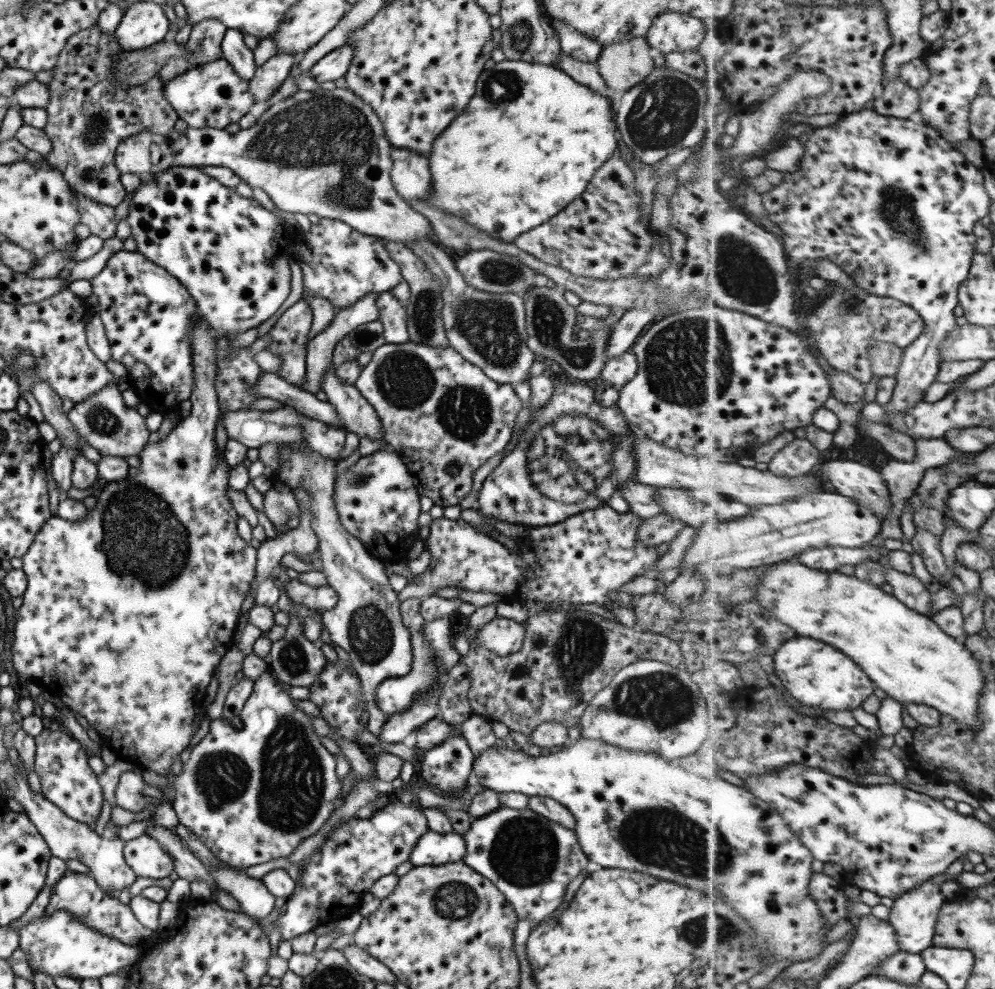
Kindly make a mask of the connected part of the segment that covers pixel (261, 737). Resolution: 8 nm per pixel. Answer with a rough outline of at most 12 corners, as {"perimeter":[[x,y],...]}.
{"perimeter":[[267,671],[170,803],[234,869],[291,855],[342,780]]}

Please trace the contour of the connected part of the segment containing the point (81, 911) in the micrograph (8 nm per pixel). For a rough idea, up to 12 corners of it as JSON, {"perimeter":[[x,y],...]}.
{"perimeter":[[67,870],[45,912],[137,946],[154,932],[86,873]]}

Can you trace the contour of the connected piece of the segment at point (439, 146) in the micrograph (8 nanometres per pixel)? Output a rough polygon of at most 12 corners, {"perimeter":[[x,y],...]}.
{"perimeter":[[498,62],[426,155],[427,204],[492,238],[618,150],[606,96]]}

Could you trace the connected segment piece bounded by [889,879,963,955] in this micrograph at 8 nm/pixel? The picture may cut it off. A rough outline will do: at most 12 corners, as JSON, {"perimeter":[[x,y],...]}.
{"perimeter":[[929,880],[896,899],[889,921],[902,951],[936,946],[957,880]]}

